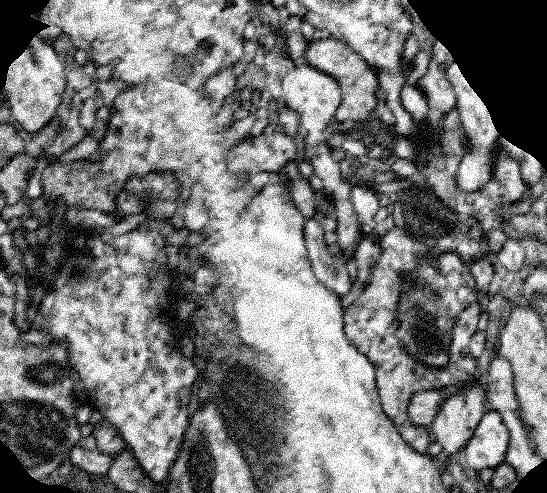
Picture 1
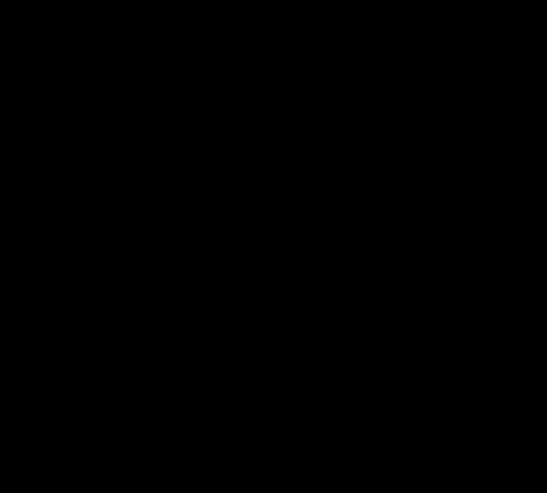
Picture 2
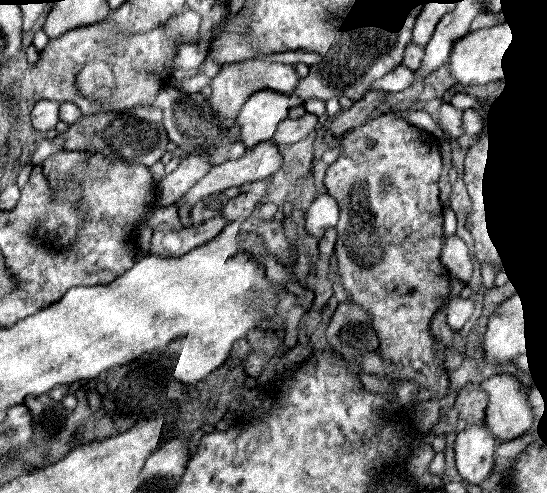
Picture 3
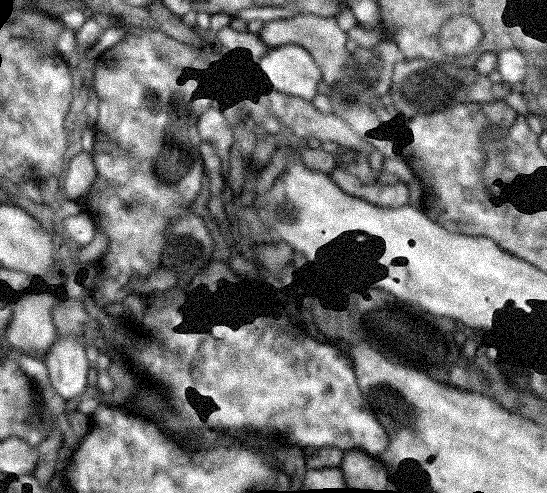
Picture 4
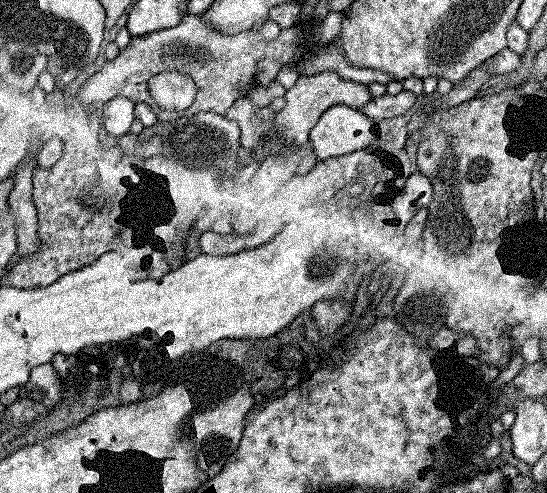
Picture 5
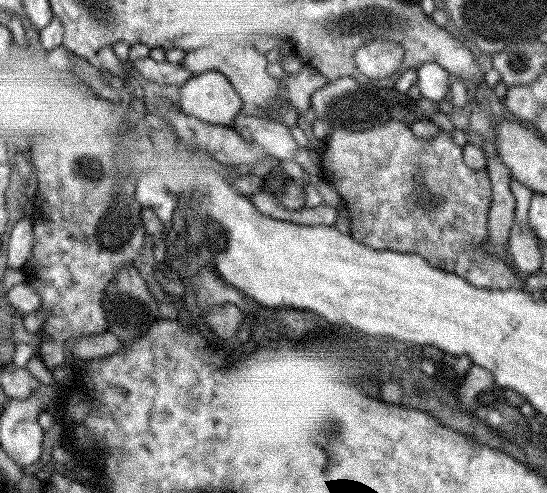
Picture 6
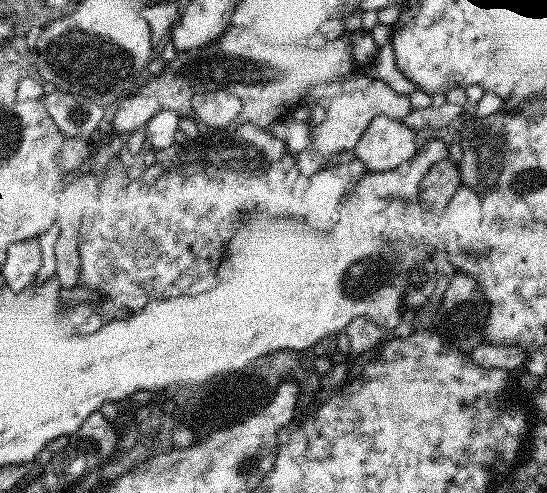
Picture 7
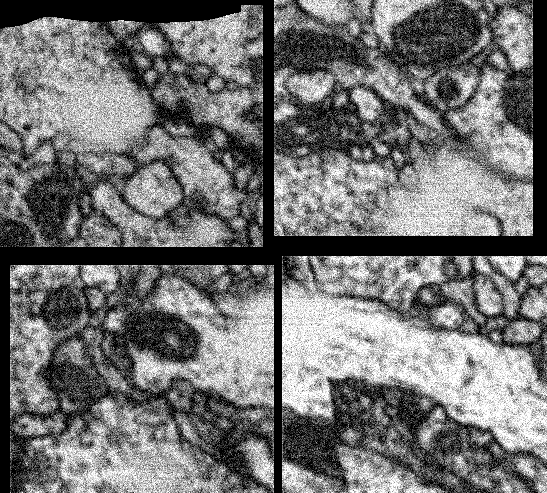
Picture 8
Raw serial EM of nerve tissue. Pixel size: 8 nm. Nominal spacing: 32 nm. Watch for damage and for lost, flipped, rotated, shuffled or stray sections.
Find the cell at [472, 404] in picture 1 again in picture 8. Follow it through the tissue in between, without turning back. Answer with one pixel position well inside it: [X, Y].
[489, 301]

